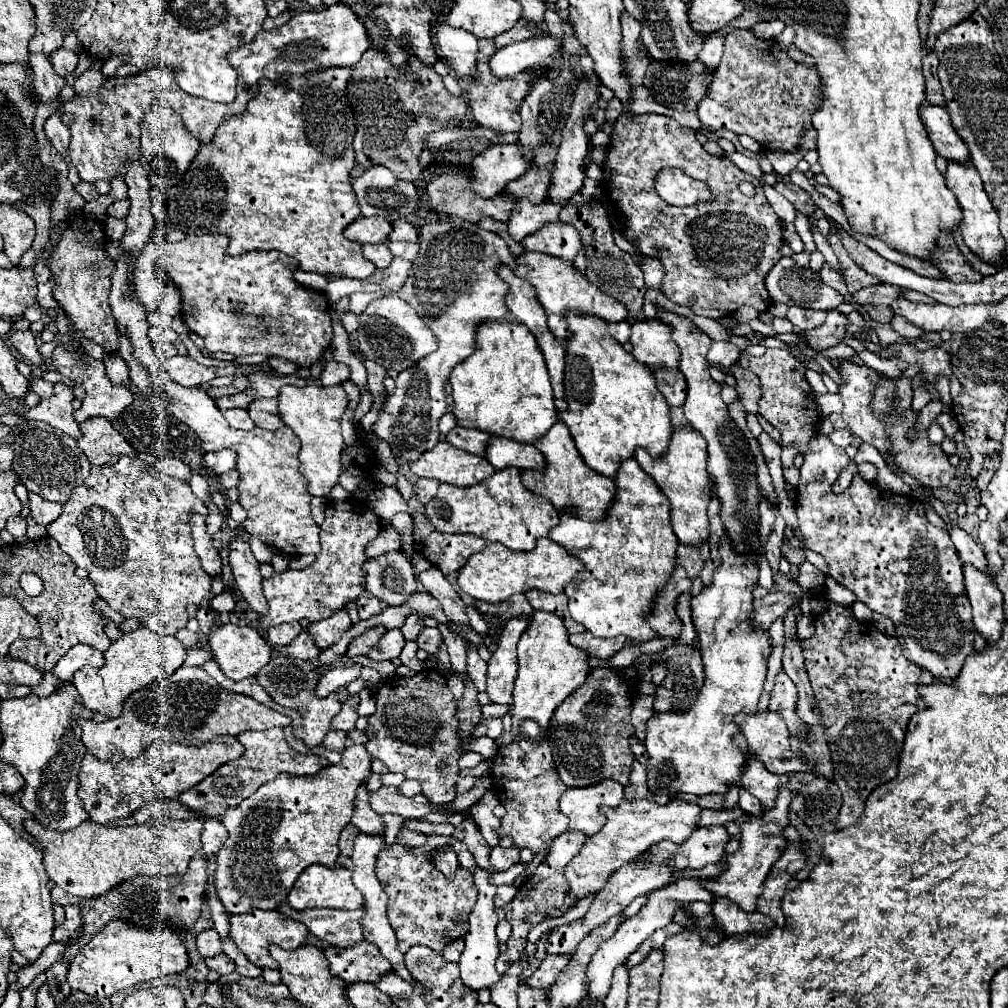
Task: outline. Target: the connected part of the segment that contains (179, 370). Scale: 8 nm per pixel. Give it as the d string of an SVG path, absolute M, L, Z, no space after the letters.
M176 355L172 359L166 359L164 367L166 367L168 375L184 387L196 387L196 385L206 383L206 381L220 377L220 375L234 375L234 367L228 367L228 369L206 367L206 371L200 373L200 363L196 363L188 355Z

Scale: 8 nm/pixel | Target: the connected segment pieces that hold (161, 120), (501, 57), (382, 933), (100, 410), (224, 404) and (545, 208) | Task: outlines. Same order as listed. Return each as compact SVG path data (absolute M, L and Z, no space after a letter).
M156 103L148 113L144 113L144 121L140 123L142 139L140 139L140 165L146 169L152 187L158 191L166 191L168 187L174 187L182 181L184 173L188 171L190 163L198 155L200 143L186 131L182 119L170 109L170 105Z
M552 35L540 39L526 39L498 49L488 65L490 71L500 79L516 77L518 73L538 65L540 61L544 59L548 61L548 57L552 57L552 53L556 53L558 49L560 49L560 41Z
M360 833L356 839L354 839L354 853L352 853L352 863L354 863L354 875L352 875L352 881L354 885L362 891L364 895L364 905L368 907L368 915L364 917L362 921L362 927L364 927L364 937L374 943L380 953L392 963L394 971L404 979L408 981L410 985L416 987L416 981L410 977L410 971L406 969L404 965L404 955L398 951L398 945L396 945L396 935L394 935L394 929L388 921L388 895L380 883L380 879L376 877L376 871L374 871L374 863L376 863L376 855L380 853L380 849L384 847L384 835L364 835Z
M58 345L52 353L52 365L58 373L62 373L64 377L70 377L72 381L76 381L78 385L84 387L84 393L86 397L82 399L82 407L74 411L74 419L78 423L90 419L90 417L106 417L110 421L114 421L130 403L132 403L132 391L124 389L124 387L116 387L112 385L112 381L106 377L104 373L104 363L98 361L98 359L92 359L88 355L80 355L76 351L68 351L66 347Z
M252 373L248 375L252 385L244 391L244 393L238 393L238 395L228 395L228 397L218 397L216 399L216 405L226 411L230 407L240 407L240 409L246 409L254 399L260 399L260 397L278 397L280 395L280 389L284 385L296 385L296 387L304 387L306 381L300 379L298 375L284 375L284 377L266 377L262 373Z
M516 201L512 215L508 219L508 233L516 243L522 243L524 237L536 233L546 223L556 223L560 205L532 205L530 201Z

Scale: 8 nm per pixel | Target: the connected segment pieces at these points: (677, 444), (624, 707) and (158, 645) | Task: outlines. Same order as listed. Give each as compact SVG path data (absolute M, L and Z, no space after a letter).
M674 429L670 449L660 459L652 459L644 449L636 449L634 459L640 463L640 467L656 481L660 491L668 497L672 511L672 529L682 545L700 547L704 541L708 541L708 515L706 509L712 501L710 491L710 479L708 479L708 449L704 437L700 433L692 433L692 429Z
M594 667L578 693L572 693L572 697L556 709L548 741L552 745L558 775L568 787L590 787L604 779L614 779L622 787L628 785L634 761L634 753L630 749L630 739L634 737L630 711L632 691L626 685L622 671L612 667Z
M140 625L132 633L124 633L118 641L110 645L110 649L104 653L104 667L102 669L92 669L92 667L82 667L80 671L74 673L74 687L78 695L82 697L82 706L100 711L106 717L120 717L124 701L138 689L146 687L150 681L168 677L172 675L186 659L186 649L184 645L170 635L160 635L152 633L148 627Z

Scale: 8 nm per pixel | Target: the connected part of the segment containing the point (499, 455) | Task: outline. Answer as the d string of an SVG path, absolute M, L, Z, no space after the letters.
M492 437L488 443L486 459L496 467L516 467L516 469L544 469L544 455L534 445L516 445L516 441L500 441L500 437Z

